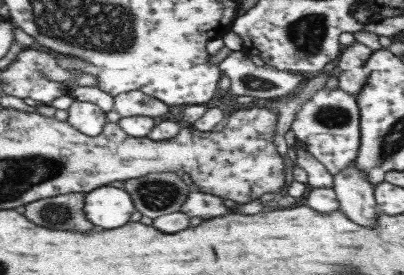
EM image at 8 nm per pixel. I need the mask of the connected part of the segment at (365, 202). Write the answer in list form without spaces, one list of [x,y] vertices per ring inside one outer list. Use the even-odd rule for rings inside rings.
[[[355,163],[347,165],[334,176],[332,185],[339,201],[339,211],[343,211],[351,221],[363,227],[377,225],[377,202],[374,198],[374,185],[369,177],[357,169]]]

